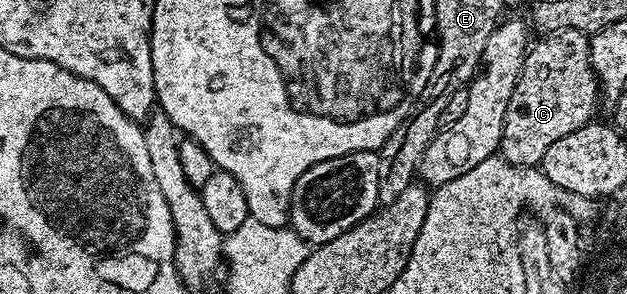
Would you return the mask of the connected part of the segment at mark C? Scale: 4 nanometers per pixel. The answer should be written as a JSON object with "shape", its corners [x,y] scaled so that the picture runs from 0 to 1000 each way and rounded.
{"shape":[[[892,102],[869,116],[860,136],[863,143],[856,156],[853,146],[837,184],[826,286],[820,286],[813,354],[807,354],[796,520],[817,565],[860,568],[864,531],[871,531],[871,503],[877,503],[884,476],[896,476],[896,463],[946,412],[951,347],[954,361],[954,282],[951,248],[944,241],[939,119],[920,102]]]}

